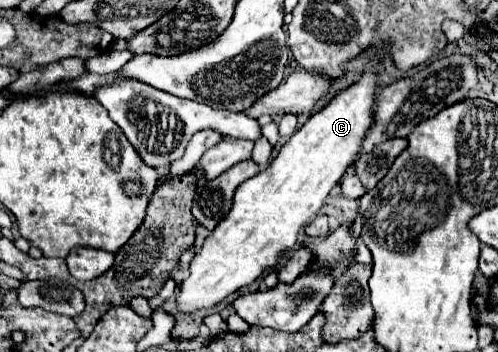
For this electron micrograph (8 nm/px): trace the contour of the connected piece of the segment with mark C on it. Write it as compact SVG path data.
M377 61L369 63L369 71L359 83L345 89L325 109L315 113L265 169L237 187L231 211L205 237L201 251L191 261L189 277L179 285L179 295L175 297L179 313L191 315L215 307L227 295L251 285L267 269L275 267L285 251L295 247L299 229L317 217L329 191L359 155L363 135L373 119L377 67Z

